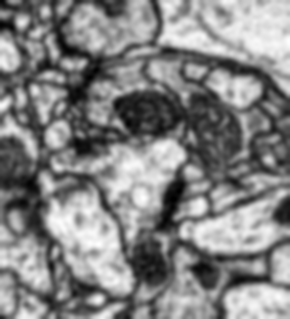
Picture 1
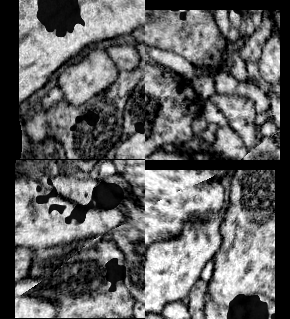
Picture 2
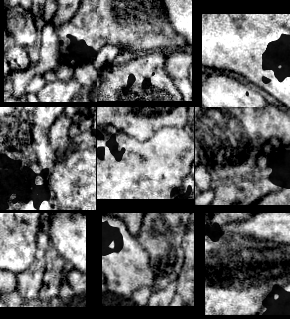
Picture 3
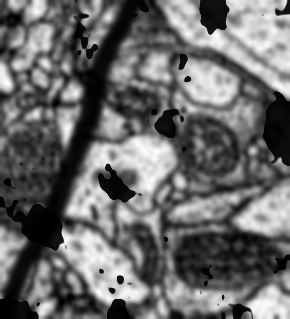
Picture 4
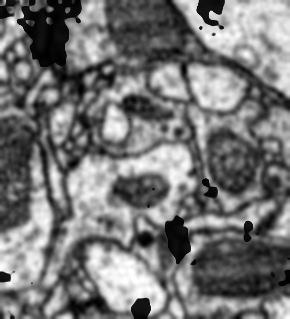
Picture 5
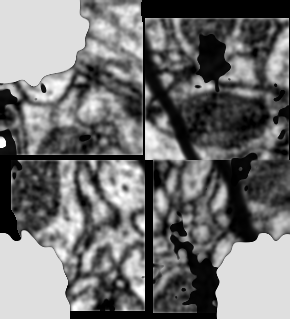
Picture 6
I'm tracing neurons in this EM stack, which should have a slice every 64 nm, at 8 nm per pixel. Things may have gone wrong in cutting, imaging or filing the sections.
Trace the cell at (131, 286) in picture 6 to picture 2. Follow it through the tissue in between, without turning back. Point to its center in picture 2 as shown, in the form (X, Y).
(172, 267)

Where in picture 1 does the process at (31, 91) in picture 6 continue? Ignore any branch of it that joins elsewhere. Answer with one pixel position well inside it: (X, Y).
(242, 91)

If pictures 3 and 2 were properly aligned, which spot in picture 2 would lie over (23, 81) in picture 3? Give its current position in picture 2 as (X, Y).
(267, 96)

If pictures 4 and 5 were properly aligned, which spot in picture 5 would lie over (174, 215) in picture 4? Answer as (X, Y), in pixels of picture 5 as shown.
(195, 225)

